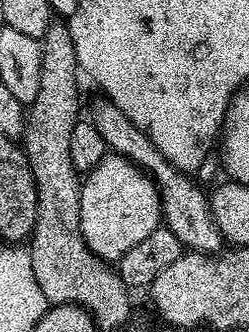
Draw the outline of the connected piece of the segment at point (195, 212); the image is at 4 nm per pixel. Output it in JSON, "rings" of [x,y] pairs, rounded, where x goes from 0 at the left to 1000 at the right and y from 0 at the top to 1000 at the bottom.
{"rings":[[[394,286],[378,304],[345,316],[357,334],[353,364],[378,377],[382,395],[410,413],[422,440],[462,464],[506,470],[534,491],[598,515],[647,566],[647,614],[655,669],[723,717],[743,747],[771,756],[867,762],[888,753],[884,696],[851,675],[851,642],[835,630],[835,599],[787,575],[743,524],[707,524],[703,506],[667,485],[635,449],[578,404],[506,352],[430,289]]]}

